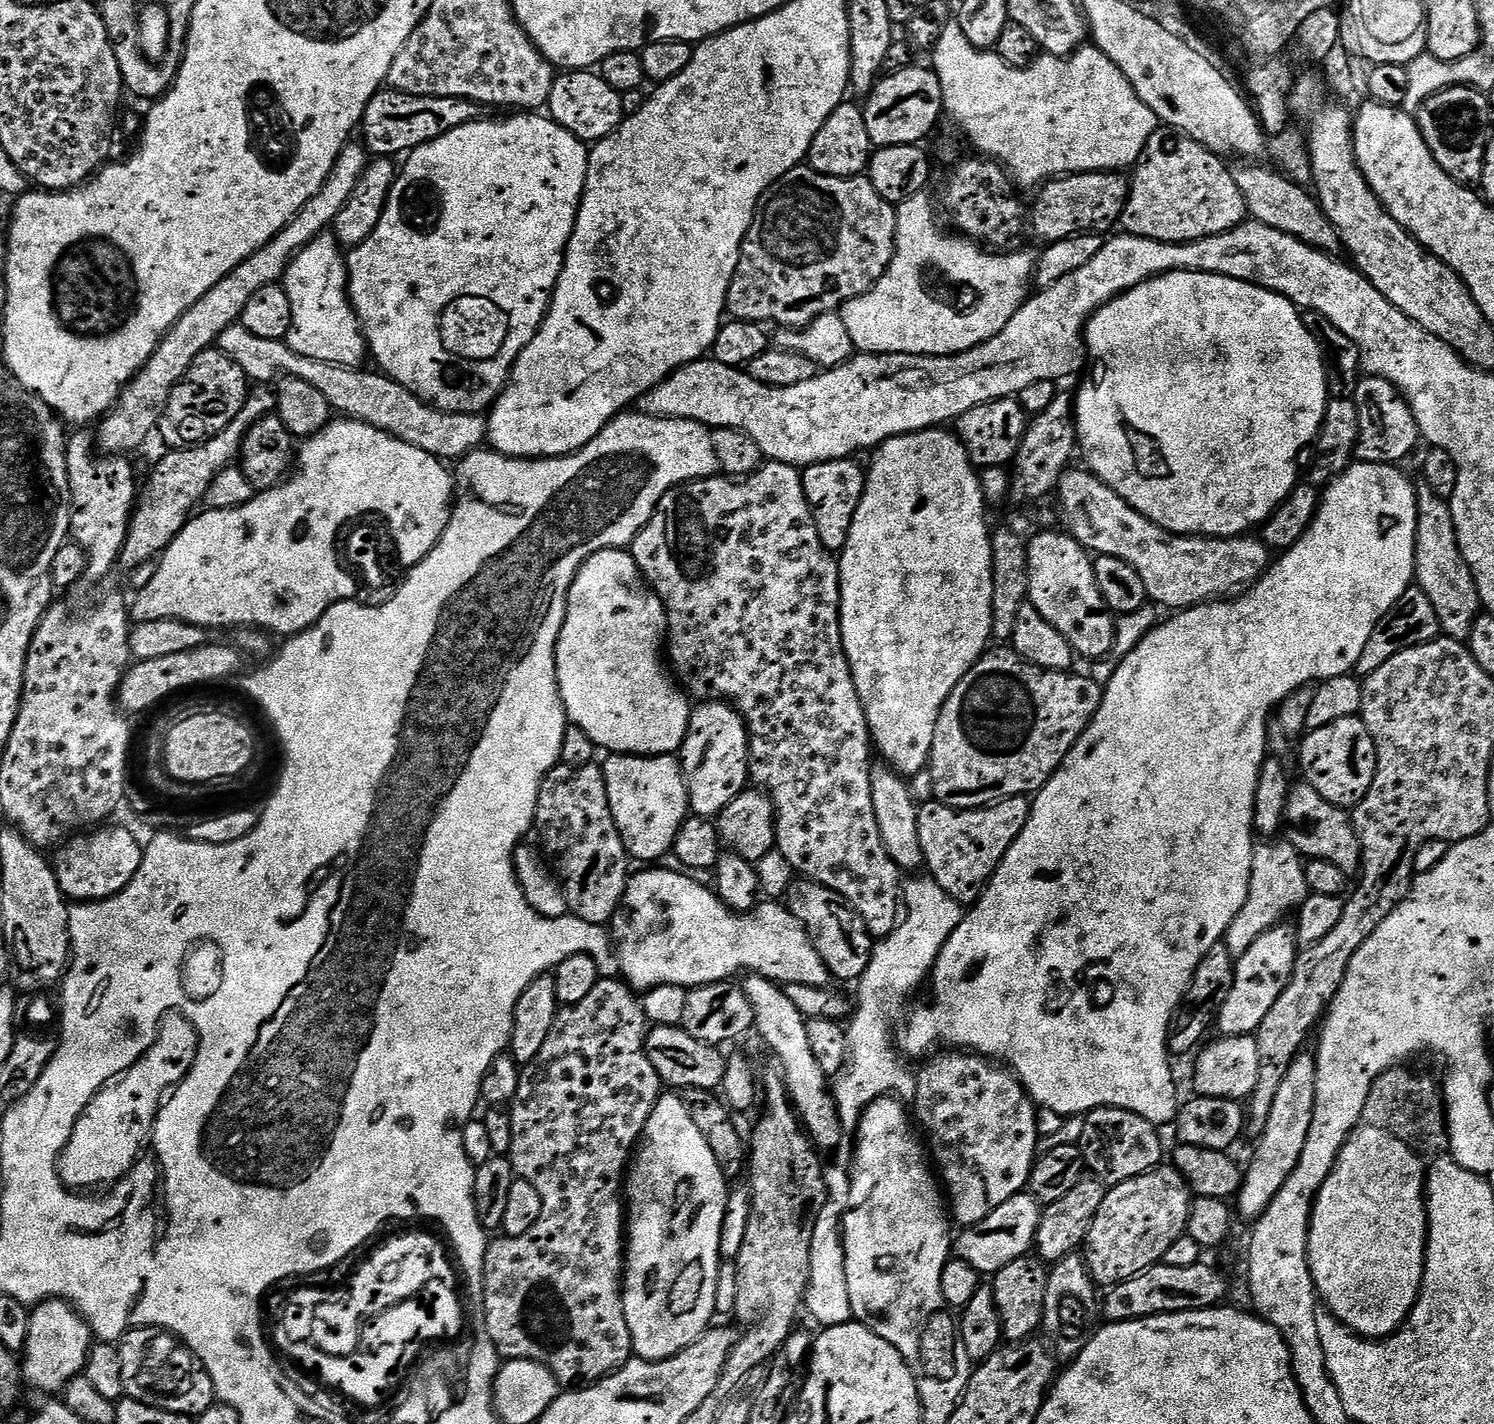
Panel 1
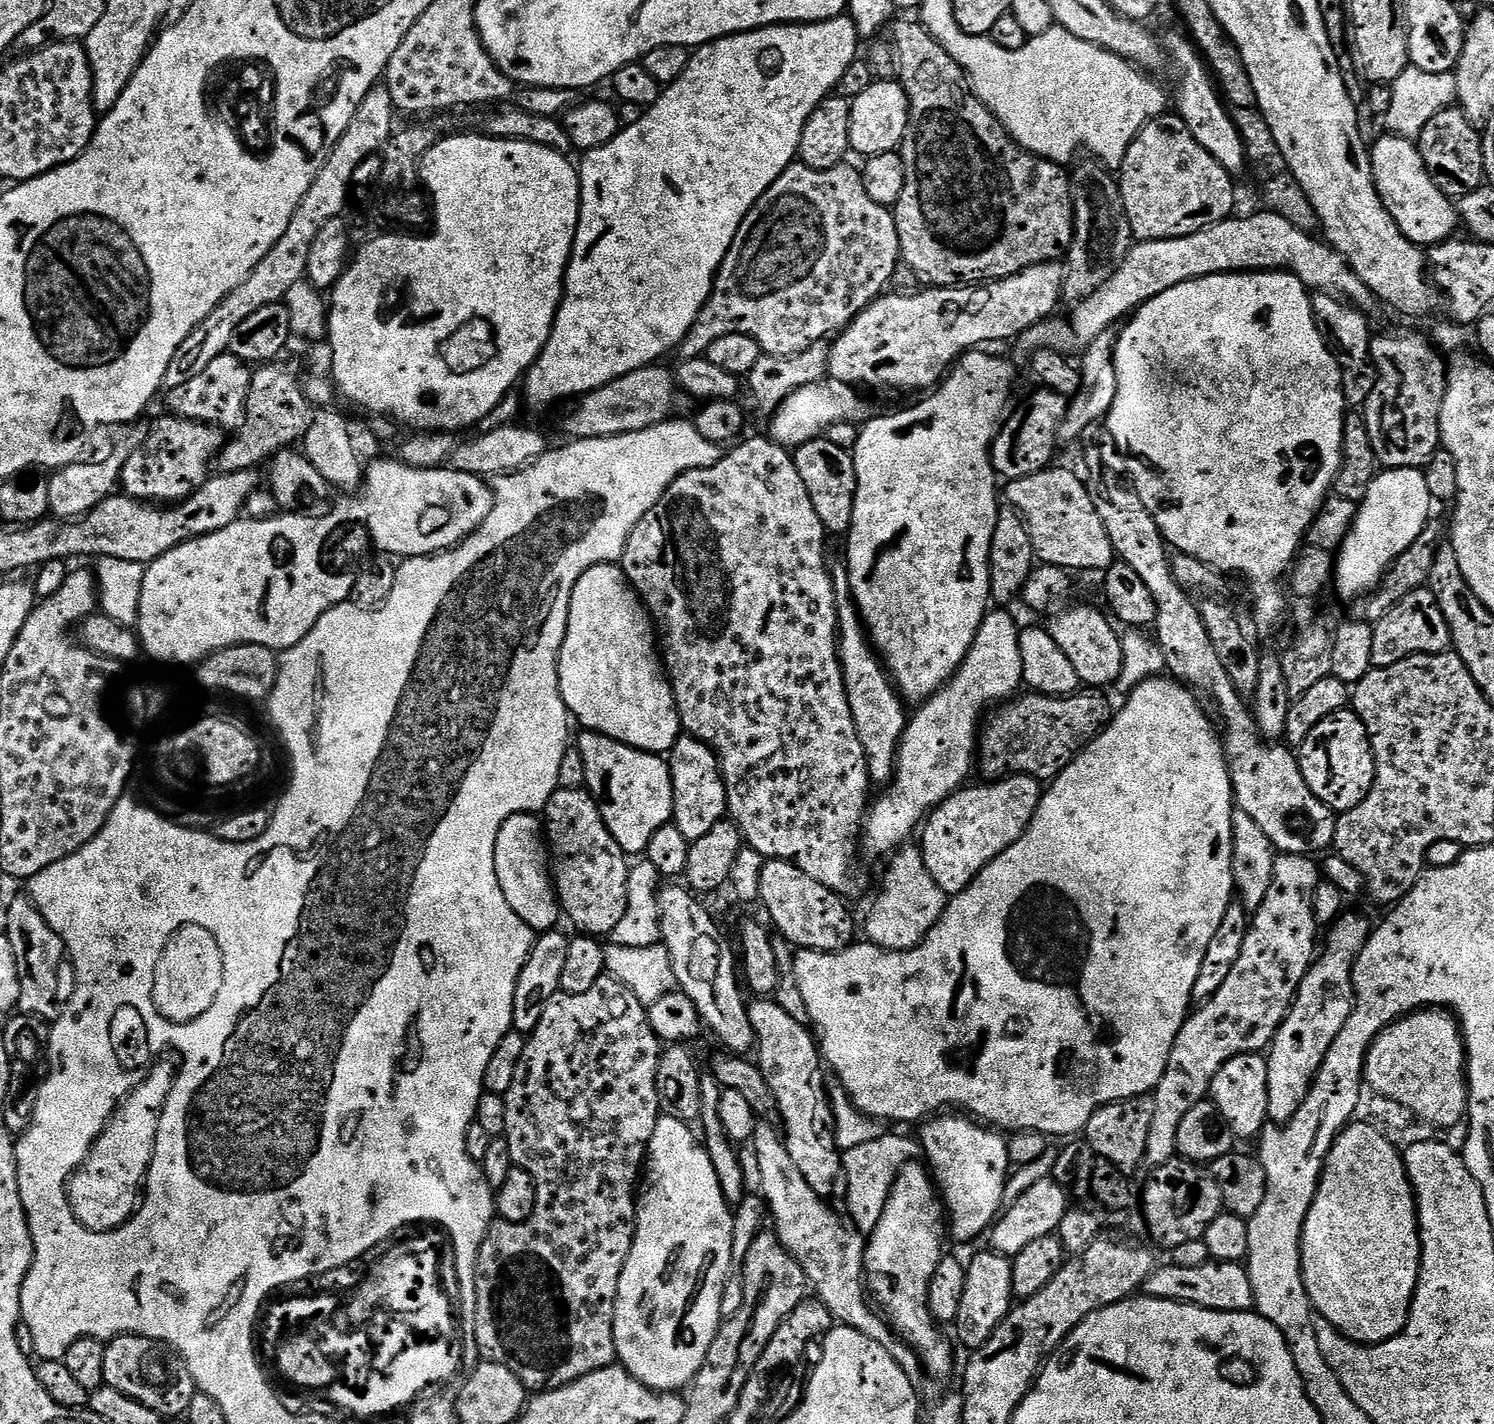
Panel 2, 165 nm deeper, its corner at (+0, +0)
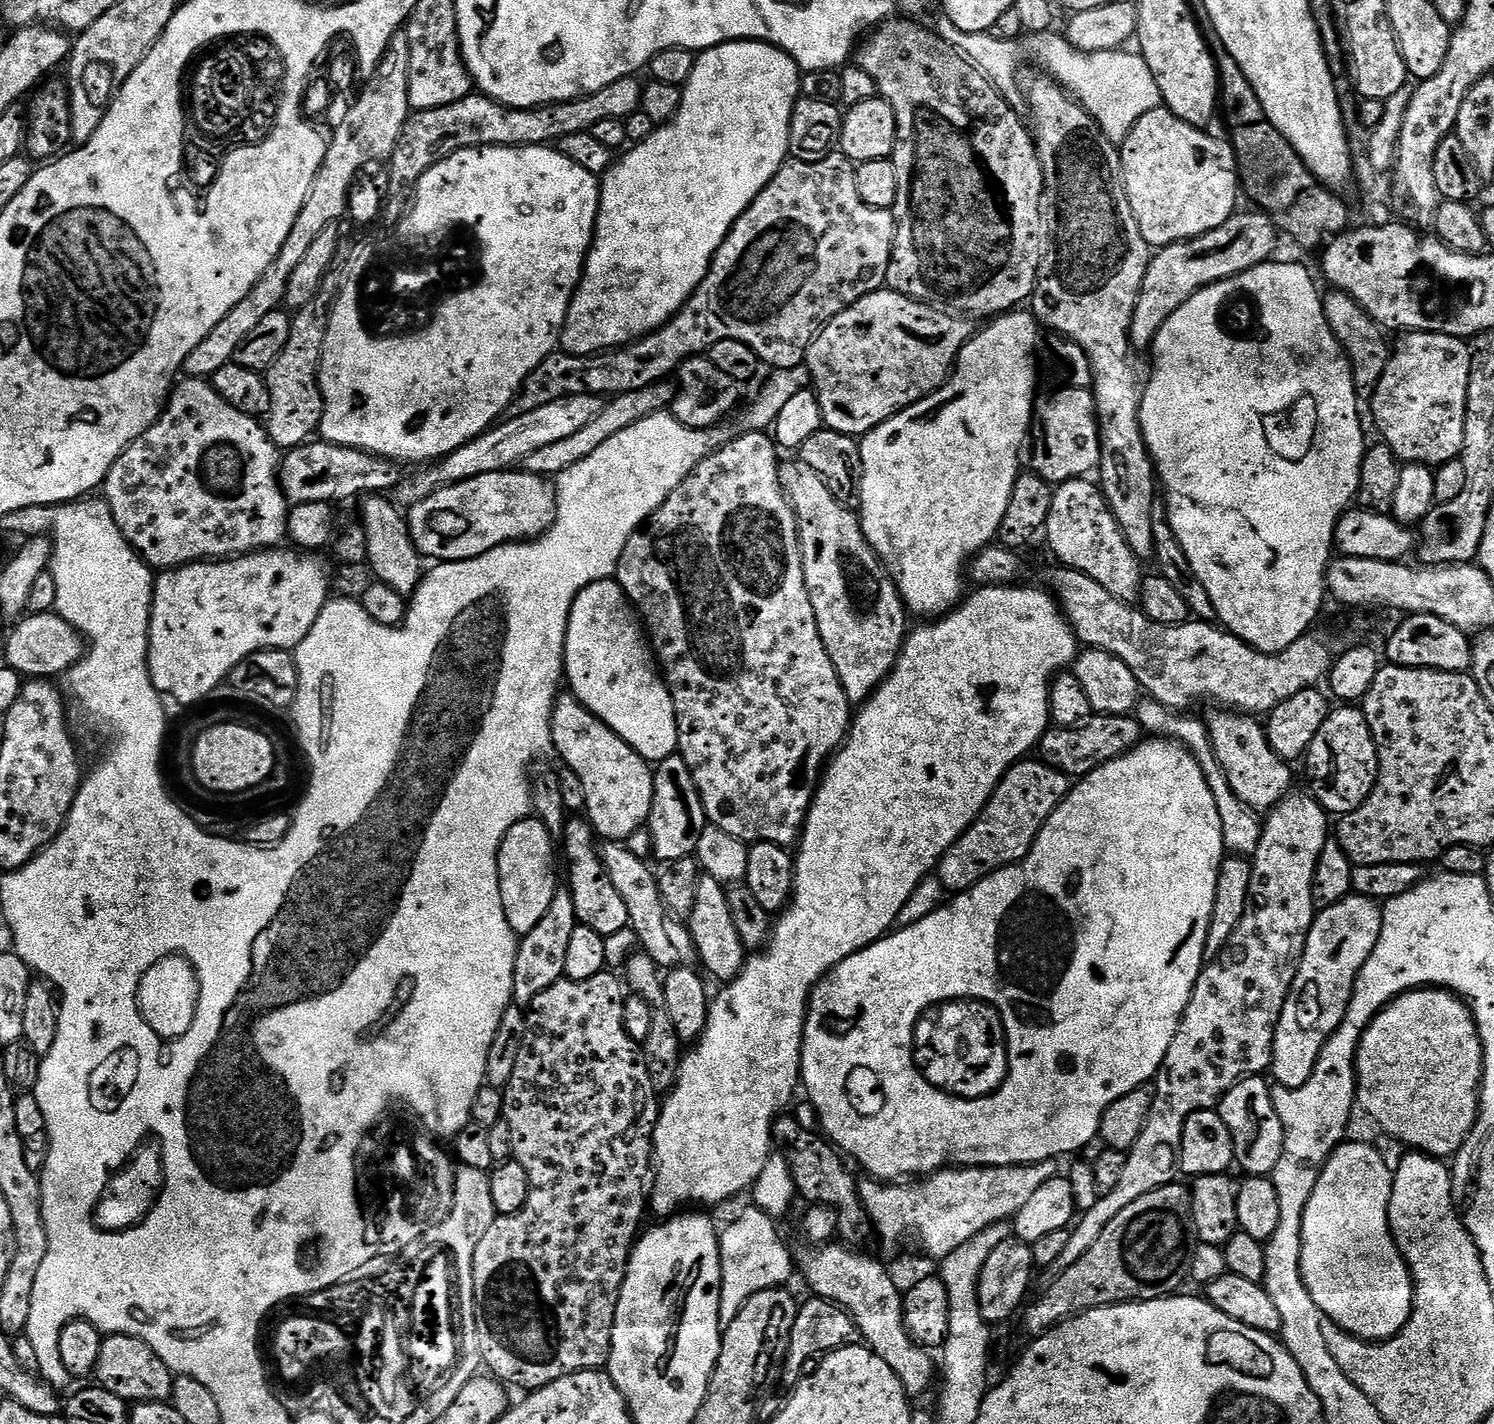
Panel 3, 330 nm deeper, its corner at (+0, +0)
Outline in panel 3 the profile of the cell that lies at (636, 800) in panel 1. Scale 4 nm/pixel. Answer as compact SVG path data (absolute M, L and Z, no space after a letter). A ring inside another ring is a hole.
M571 694L556 697L552 708L552 746L555 755L564 759L565 766L584 787L586 819L601 841L625 842L630 834L647 825L654 798L654 772L649 761L643 760Z

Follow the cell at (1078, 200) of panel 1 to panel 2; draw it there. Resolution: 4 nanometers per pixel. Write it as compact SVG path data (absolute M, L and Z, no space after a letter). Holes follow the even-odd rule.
M897 19L891 25L891 43L896 49L898 62L901 63L901 74L898 79L900 85L908 95L908 129L904 135L902 155L904 157L904 169L906 170L906 186L902 186L902 198L894 206L896 229L898 230L898 242L903 263L909 264L922 279L928 280L929 285L941 288L958 288L983 284L990 280L1001 280L1018 274L1024 268L1035 264L1045 264L1048 260L1059 261L1067 253L1072 245L1072 235L1076 233L1076 214L1072 209L1072 182L1069 173L1053 160L1044 160L1033 152L1025 152L1020 145L1012 139L1012 135L1002 126L1002 122L989 110L972 90L972 83L964 68L950 58L946 52L924 28L924 25L912 20Z

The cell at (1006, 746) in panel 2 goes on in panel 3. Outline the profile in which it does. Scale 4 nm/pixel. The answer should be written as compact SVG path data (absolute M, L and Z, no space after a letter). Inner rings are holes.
M1093 714L1083 724L1074 728L1049 727L1038 748L1039 751L1044 751L1042 753L1044 763L1049 764L1052 768L1059 768L1069 778L1083 778L1108 760L1127 754L1130 749L1140 743L1141 739L1142 729L1136 721L1135 715L1102 716Z

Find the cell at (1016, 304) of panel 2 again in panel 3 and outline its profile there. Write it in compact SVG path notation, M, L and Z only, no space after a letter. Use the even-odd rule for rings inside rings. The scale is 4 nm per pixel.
M891 290L872 292L851 304L845 312L824 325L808 347L806 372L822 410L824 428L862 438L882 421L896 416L903 408L917 404L923 396L942 387L956 363L956 357L974 335L971 322L967 315L953 314L943 307Z

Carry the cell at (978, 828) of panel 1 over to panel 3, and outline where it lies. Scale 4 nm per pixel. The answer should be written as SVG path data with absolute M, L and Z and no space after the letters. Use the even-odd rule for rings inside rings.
M1025 758L1003 778L988 799L980 817L960 835L958 842L946 850L938 865L938 877L949 893L964 892L984 880L991 872L1019 864L1034 846L1042 826L1066 797L1070 787L1069 777L1059 768L1052 768L1043 759Z

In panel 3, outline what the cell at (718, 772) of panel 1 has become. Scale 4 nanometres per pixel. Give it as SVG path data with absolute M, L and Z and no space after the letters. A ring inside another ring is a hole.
M679 754L671 756L655 765L652 781L654 798L646 825L652 835L651 855L660 862L693 855L698 846L698 838L704 829L706 817L702 798L698 794L698 786L694 786L694 778L690 774L690 766L686 766L686 762Z

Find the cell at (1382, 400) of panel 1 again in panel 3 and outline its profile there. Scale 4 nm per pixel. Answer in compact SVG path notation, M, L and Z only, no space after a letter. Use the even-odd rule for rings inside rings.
M1410 332L1401 337L1370 401L1376 426L1400 461L1439 466L1457 459L1462 450L1472 354L1459 336Z

